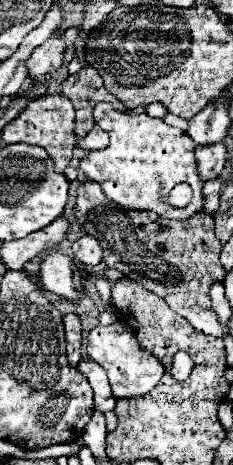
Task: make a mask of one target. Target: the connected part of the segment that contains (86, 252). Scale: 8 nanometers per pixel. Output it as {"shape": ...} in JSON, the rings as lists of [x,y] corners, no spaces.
{"shape":[[[84,234],[82,238],[78,238],[74,244],[72,244],[72,250],[74,250],[74,258],[78,264],[84,264],[84,266],[96,266],[102,262],[102,248],[100,248],[100,242],[90,236],[90,234]]]}

